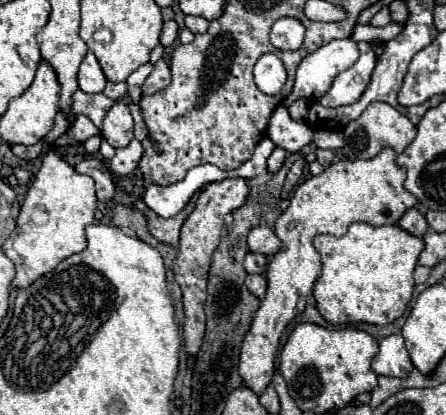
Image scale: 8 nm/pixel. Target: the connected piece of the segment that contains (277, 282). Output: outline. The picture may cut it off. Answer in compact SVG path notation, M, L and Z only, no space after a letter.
M385 147L373 159L341 159L331 163L321 175L309 177L295 189L289 209L275 221L275 233L285 249L273 255L267 265L267 295L253 315L251 329L243 339L239 355L239 375L243 385L255 395L261 395L271 383L281 333L287 323L305 309L307 297L321 273L319 253L313 249L313 237L319 233L329 233L333 237L345 235L347 227L355 221L391 225L397 223L407 209L419 203L415 195L403 187L407 171L395 163L395 155L395 151Z

